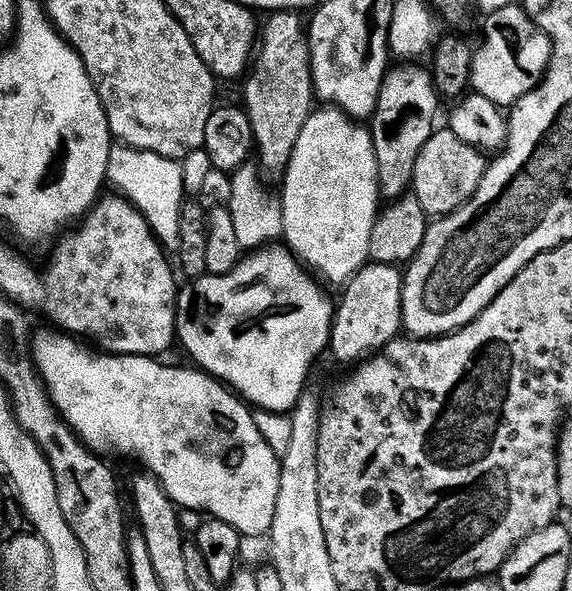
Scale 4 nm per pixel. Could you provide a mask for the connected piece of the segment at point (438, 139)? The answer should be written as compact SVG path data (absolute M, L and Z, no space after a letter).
M449 128L435 129L434 133L428 136L424 148L420 148L420 156L416 156L416 168L410 177L414 199L428 216L451 214L456 208L470 201L487 165L487 155L477 146L466 144Z

